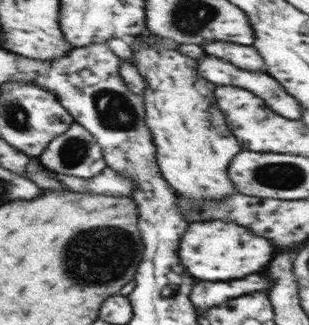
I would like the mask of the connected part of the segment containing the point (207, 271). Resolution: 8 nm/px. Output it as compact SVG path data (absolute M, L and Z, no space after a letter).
M208 221L208 223L192 223L184 239L180 239L180 261L188 269L188 273L200 281L228 281L228 279L242 279L244 275L258 273L274 257L272 245L252 235L248 229L236 225L236 223L224 223L224 221Z

